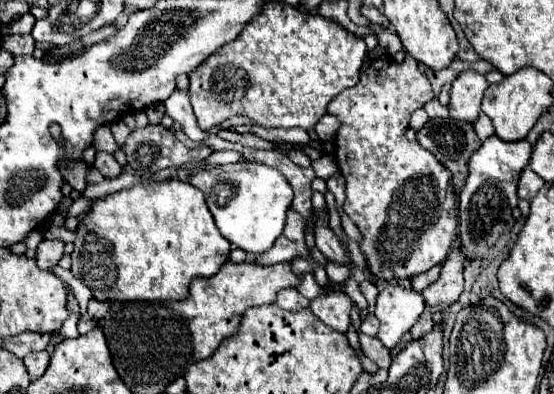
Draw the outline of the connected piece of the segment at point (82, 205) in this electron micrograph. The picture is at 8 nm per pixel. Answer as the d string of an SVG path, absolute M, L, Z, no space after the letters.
M78 198L69 208L69 216L85 214L85 210L91 210L91 204L93 204L93 200L89 200L89 198Z

